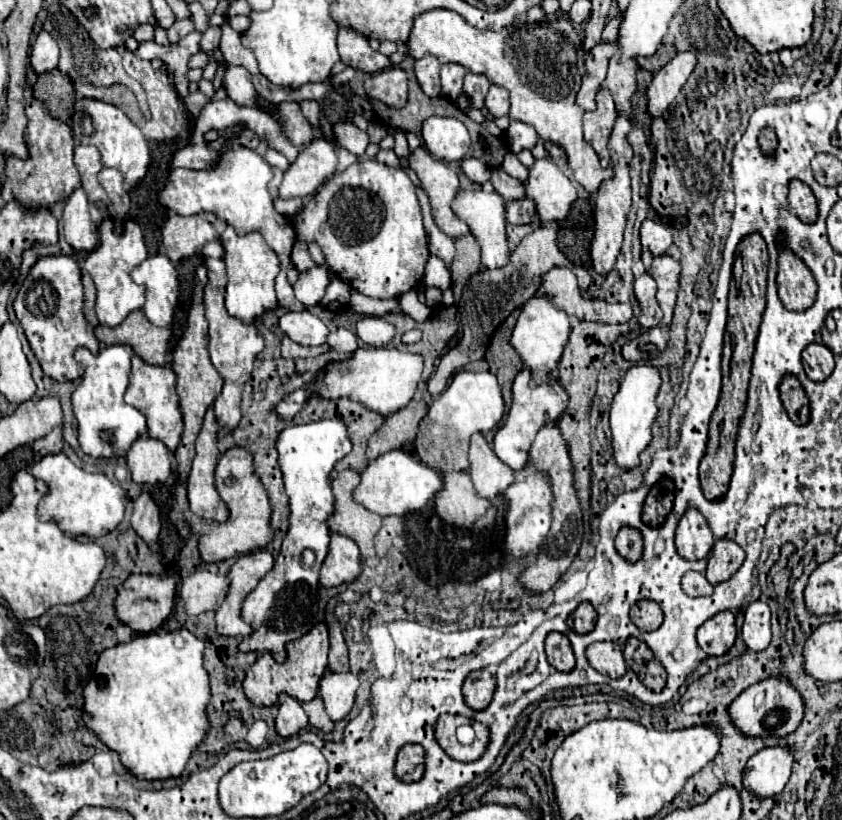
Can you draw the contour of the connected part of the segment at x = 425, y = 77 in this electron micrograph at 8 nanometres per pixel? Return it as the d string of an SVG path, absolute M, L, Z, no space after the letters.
M423 56L415 62L415 76L417 76L417 82L421 86L421 90L427 94L427 96L439 96L441 94L440 84L440 68L439 60L435 56Z

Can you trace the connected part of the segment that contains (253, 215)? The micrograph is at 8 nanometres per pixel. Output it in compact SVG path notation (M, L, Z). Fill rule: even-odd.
M235 146L233 150L227 150L225 154L221 154L217 166L209 172L173 168L163 192L159 194L159 200L163 206L167 206L169 210L181 216L213 212L217 214L217 218L235 226L237 234L259 230L265 242L269 244L269 248L279 256L279 262L281 262L281 272L275 280L275 292L277 292L279 306L287 310L303 310L305 306L293 296L293 288L285 276L287 264L291 262L291 248L295 244L295 232L293 232L289 218L281 220L281 216L273 208L273 200L267 188L271 178L273 178L273 166L263 156L259 156L255 150Z

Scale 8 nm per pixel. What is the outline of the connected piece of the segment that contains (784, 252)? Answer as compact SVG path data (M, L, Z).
M785 246L779 250L777 264L777 290L783 306L795 312L805 312L811 308L817 298L817 282L813 280L813 272L809 272L805 262Z

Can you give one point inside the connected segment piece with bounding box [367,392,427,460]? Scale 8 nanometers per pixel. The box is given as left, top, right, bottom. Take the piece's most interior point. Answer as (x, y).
(400, 428)

